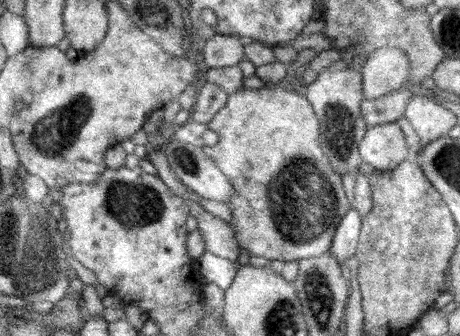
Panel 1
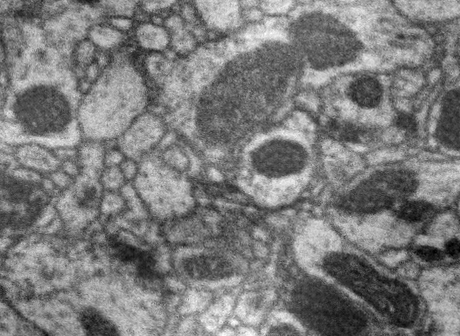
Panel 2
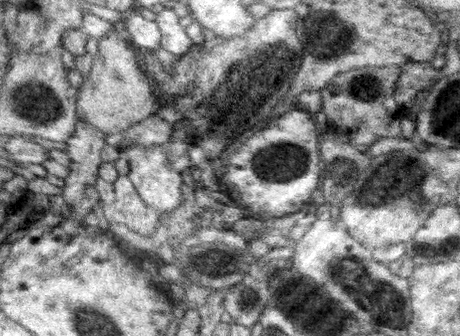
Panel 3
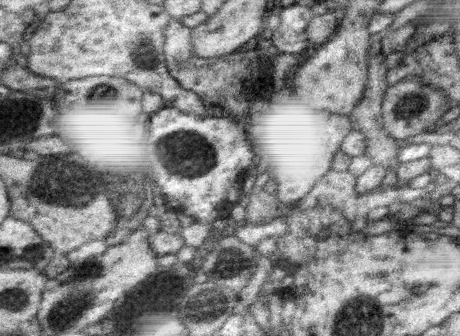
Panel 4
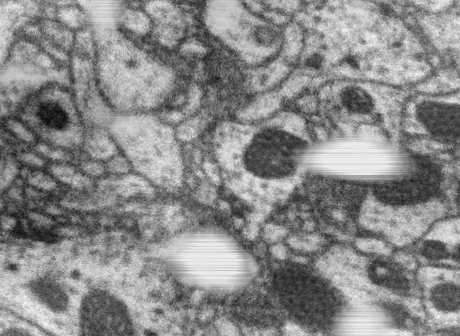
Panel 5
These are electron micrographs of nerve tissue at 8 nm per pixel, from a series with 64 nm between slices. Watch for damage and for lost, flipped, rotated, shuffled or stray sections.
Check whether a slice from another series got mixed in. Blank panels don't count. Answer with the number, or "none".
1

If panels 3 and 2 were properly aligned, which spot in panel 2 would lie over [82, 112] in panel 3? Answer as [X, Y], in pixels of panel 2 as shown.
[88, 115]

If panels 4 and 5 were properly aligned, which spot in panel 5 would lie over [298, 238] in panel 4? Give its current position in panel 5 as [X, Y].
[167, 238]

